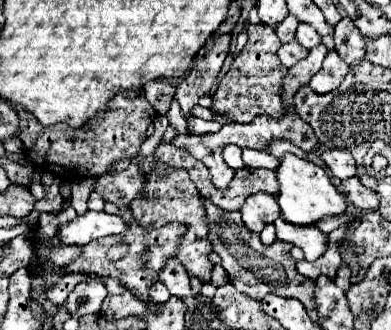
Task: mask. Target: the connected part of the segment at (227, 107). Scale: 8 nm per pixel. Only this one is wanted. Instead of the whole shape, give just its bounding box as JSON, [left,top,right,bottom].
[211,21,287,123]

